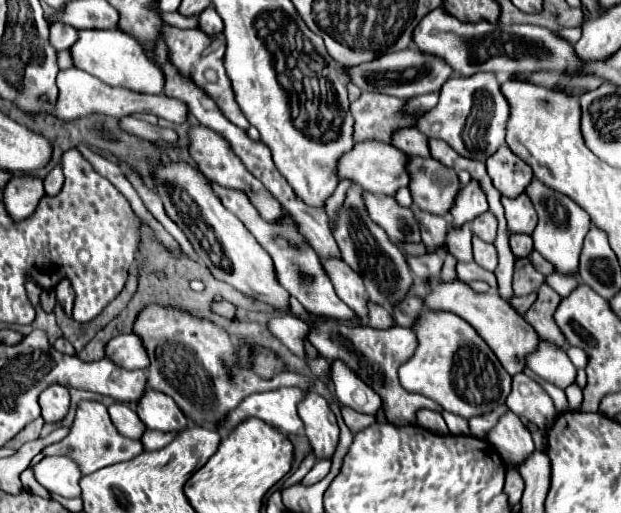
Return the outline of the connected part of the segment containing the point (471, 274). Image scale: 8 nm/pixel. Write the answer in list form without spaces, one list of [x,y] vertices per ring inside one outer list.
[[[475,261],[462,263],[458,262],[456,265],[457,277],[464,282],[471,282],[475,280],[482,280],[489,284],[491,288],[497,289],[497,280],[495,274],[476,264]]]

